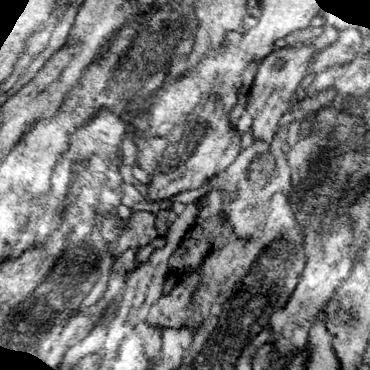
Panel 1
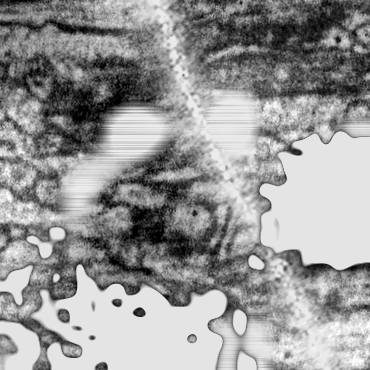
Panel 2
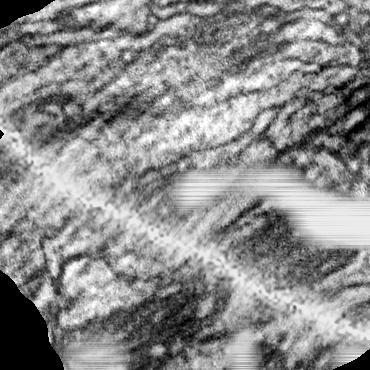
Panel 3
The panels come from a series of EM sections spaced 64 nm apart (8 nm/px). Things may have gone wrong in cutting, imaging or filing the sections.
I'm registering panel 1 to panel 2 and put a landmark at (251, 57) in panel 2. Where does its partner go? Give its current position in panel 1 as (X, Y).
(269, 302)

